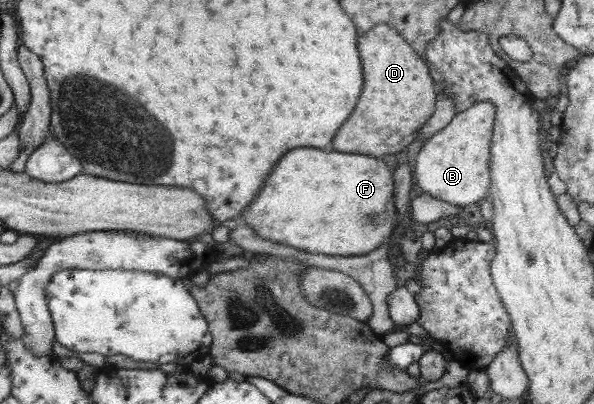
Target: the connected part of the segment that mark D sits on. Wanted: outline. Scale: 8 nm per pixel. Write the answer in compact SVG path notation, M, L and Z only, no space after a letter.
M387 24L374 25L369 31L360 33L358 36L357 49L363 61L363 91L357 101L357 107L343 123L339 129L337 137L333 139L333 147L343 153L365 153L369 157L384 157L393 153L403 151L405 147L417 139L419 129L425 125L425 121L433 115L437 93L434 87L434 79L429 73L429 68L423 59L421 59L415 50L399 35L398 31Z

